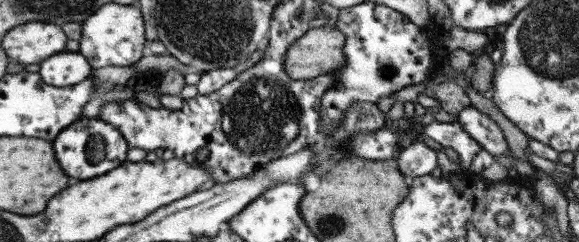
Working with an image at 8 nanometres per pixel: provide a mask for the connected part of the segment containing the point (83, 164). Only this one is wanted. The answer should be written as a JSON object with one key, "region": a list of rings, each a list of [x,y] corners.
{"region":[[[81,116],[61,130],[61,134],[53,140],[53,150],[63,172],[77,181],[87,181],[110,173],[127,160],[129,149],[121,131],[99,117]]]}

